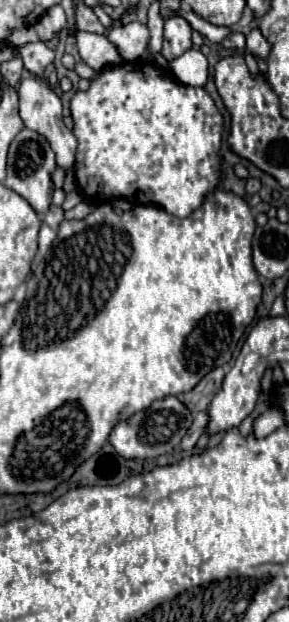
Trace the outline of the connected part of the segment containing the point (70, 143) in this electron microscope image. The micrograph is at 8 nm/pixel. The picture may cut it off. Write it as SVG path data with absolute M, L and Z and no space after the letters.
M27 77L27 79L21 81L21 85L19 85L19 113L21 113L21 119L23 119L27 129L39 131L51 143L51 147L53 147L53 151L57 155L57 165L67 171L75 163L77 137L73 135L73 131L69 131L65 127L65 123L61 119L61 113L63 113L61 99L51 89L47 79L43 79L43 77Z

